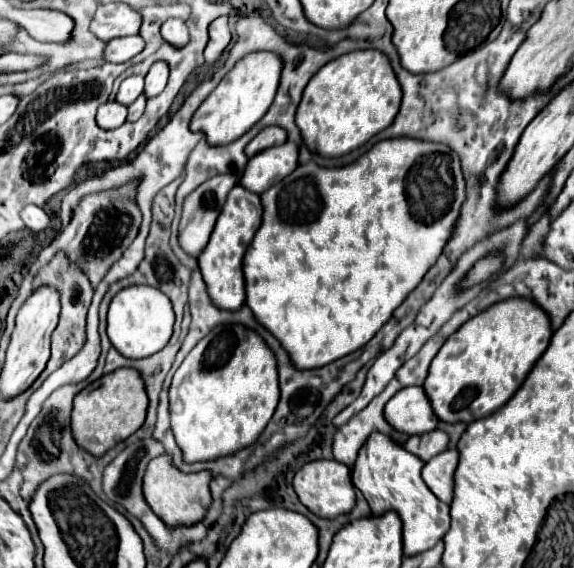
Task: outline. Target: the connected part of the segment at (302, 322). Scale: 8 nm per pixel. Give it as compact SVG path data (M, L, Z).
M389 138L373 144L373 148L361 154L355 162L341 166L341 168L325 168L315 164L313 160L307 164L299 164L297 170L283 178L283 182L271 186L267 192L261 194L263 198L263 224L251 246L247 248L243 260L245 272L245 288L247 288L247 306L253 310L255 318L283 344L289 352L293 364L301 370L321 368L333 360L339 360L359 348L363 348L377 330L393 316L393 310L407 298L407 294L423 280L427 270L435 264L447 238L451 238L451 230L455 230L455 218L459 218L459 210L467 198L465 192L465 178L461 170L459 156L441 142L419 142L417 138Z

